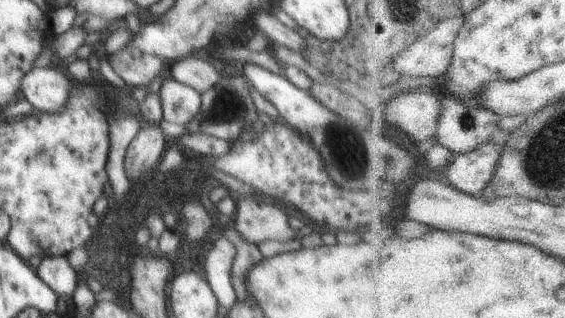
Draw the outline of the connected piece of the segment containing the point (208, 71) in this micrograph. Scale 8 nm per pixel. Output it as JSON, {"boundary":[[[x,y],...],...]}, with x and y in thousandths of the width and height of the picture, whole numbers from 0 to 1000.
{"boundary":[[[340,170],[315,189],[303,214],[303,236],[312,258],[343,277],[359,292],[375,277],[391,245],[391,233],[358,170]]]}

